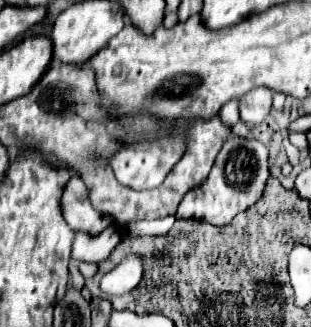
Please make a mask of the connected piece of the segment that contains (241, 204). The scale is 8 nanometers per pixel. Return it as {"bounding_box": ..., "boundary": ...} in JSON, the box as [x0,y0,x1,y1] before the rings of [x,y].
{"bounding_box":[176,136,269,226],"boundary":[[[233,136],[223,144],[203,184],[193,188],[189,194],[185,194],[183,202],[178,206],[176,217],[193,218],[215,226],[225,226],[233,220],[235,214],[247,210],[251,204],[255,204],[261,198],[267,178],[269,178],[267,148],[261,142],[241,140],[239,136]]]}

